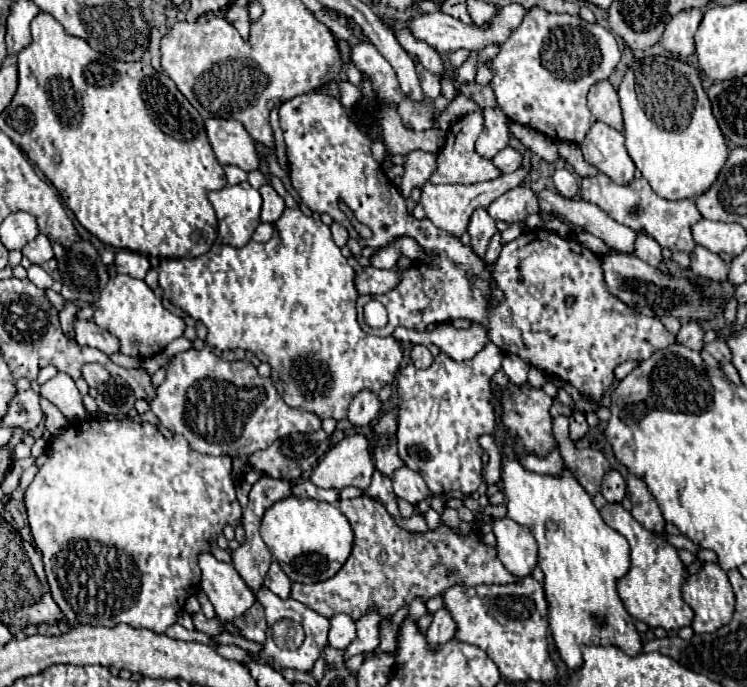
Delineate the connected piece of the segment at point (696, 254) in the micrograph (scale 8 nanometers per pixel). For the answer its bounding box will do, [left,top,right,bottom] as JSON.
[691,246,727,280]

